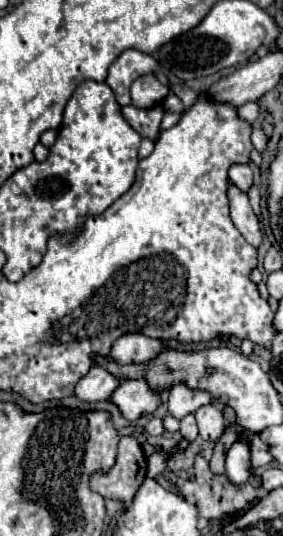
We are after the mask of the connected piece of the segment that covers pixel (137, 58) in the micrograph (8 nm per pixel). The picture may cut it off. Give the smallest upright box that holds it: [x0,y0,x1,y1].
[106,50,156,106]

